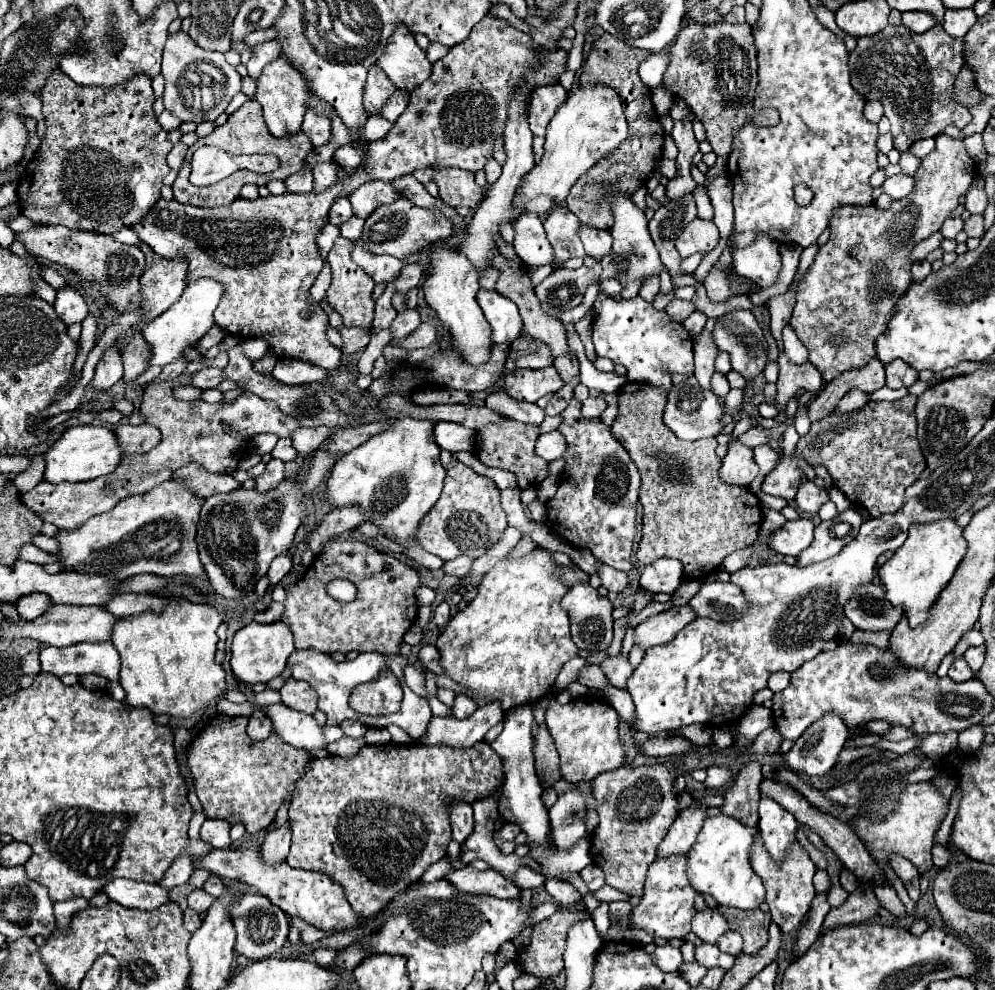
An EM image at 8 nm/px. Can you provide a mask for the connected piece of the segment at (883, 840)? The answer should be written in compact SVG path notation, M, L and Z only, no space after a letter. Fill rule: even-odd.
M916 782L908 784L904 792L898 796L898 806L890 814L890 818L872 824L856 816L852 826L860 836L860 840L870 848L880 868L884 868L880 860L888 860L888 852L898 852L904 858L908 858L918 868L920 874L924 874L926 870L932 868L930 850L934 846L934 834L938 832L942 820L946 818L946 812L948 812L948 798L942 792L938 792L938 788L932 782Z

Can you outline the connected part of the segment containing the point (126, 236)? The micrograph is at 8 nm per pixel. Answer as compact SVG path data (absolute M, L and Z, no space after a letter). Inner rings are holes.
M126 228L126 230L120 230L120 234L114 236L116 240L124 242L124 244L132 244L132 246L144 246L144 242L138 238L138 234L134 234L134 230Z

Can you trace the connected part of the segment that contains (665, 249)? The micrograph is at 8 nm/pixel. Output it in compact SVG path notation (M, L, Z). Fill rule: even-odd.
M686 194L686 198L678 198L678 202L668 202L668 206L664 204L654 214L654 220L648 222L650 236L660 252L660 260L672 278L686 274L680 266L682 258L680 258L678 250L674 248L674 240L692 222L694 216L696 216L694 196Z

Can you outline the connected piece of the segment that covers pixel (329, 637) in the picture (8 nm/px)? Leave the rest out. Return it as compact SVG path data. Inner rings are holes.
M336 538L316 556L314 564L302 578L288 588L282 620L294 634L296 650L316 648L322 652L380 652L386 656L400 654L402 636L416 620L418 572L390 554L378 552L366 542ZM344 578L356 586L354 602L338 602L326 592L330 580Z

